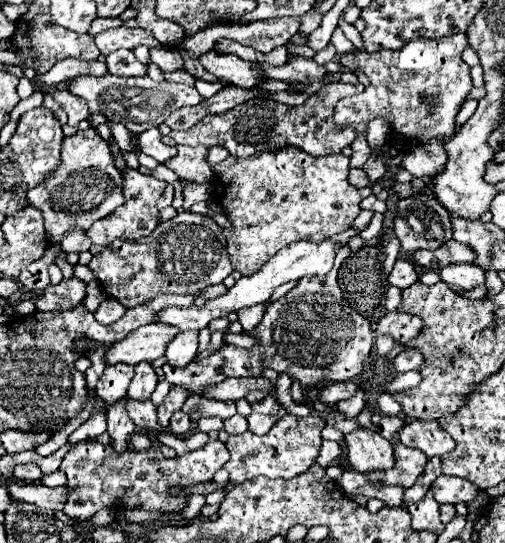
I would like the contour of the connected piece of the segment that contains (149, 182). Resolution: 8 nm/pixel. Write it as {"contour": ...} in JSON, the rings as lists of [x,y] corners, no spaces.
{"contour":[[[116,142],[110,144],[110,150],[112,150],[112,156],[114,156],[114,162],[116,162],[116,168],[120,170],[122,174],[122,182],[124,182],[124,198],[126,202],[116,208],[110,216],[102,218],[102,220],[96,220],[90,228],[88,228],[88,236],[92,238],[92,248],[90,252],[92,254],[98,254],[102,252],[104,248],[108,248],[112,244],[112,240],[120,238],[120,240],[138,240],[138,238],[144,238],[144,236],[150,236],[152,230],[156,228],[158,224],[158,210],[156,210],[156,200],[162,196],[162,190],[166,186],[166,182],[160,182],[156,180],[154,176],[142,176],[138,170],[132,170],[126,166],[126,162],[122,160],[122,150],[118,148]]]}

